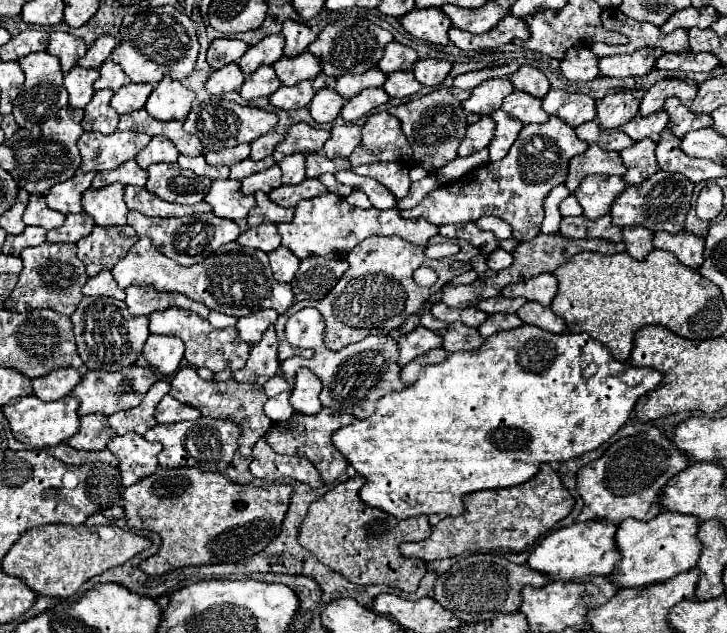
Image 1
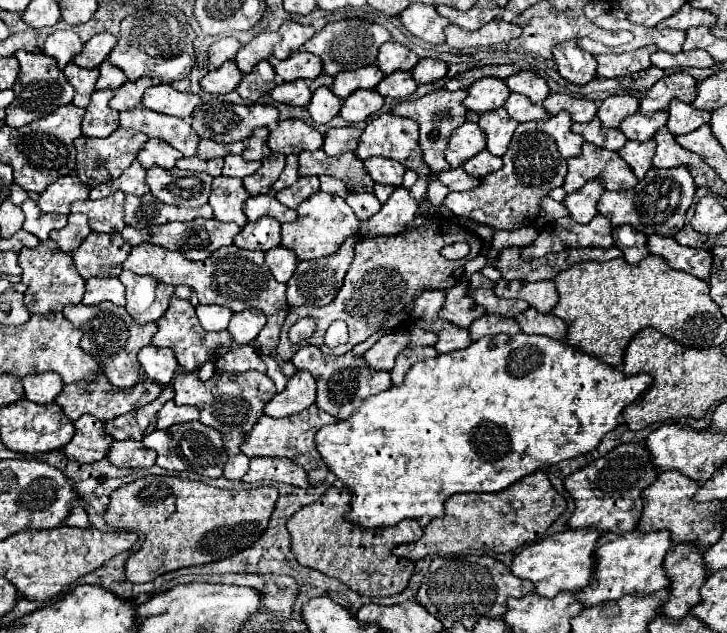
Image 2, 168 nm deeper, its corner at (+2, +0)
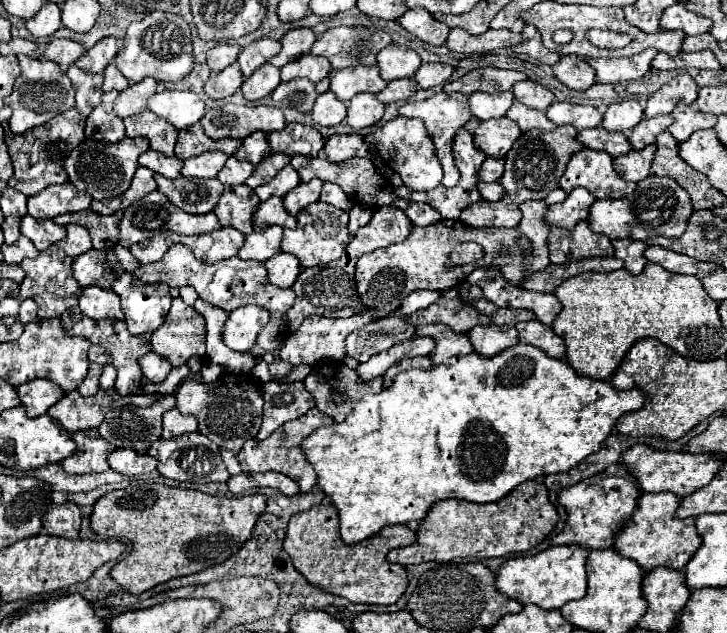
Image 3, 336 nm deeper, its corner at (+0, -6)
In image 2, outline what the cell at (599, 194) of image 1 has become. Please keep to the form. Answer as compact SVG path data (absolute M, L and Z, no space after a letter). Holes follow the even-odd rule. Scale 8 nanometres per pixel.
M588 181L582 189L568 193L562 205L568 209L574 221L584 225L596 215L596 201L600 199L602 193L604 193L604 187L600 185L600 181Z

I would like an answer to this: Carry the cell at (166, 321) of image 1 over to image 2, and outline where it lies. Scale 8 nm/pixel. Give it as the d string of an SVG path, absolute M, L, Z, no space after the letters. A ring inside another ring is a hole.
M176 295L170 299L168 311L156 325L158 325L158 331L152 337L152 345L172 349L178 365L184 367L184 371L198 371L206 361L216 361L222 355L226 355L232 345L232 337L228 331L218 331L218 333L204 331L196 319L196 313L194 313L194 307L190 305L190 301L178 299Z

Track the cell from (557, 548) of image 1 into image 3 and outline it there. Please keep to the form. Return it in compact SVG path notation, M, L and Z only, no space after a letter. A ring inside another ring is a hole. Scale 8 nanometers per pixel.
M554 545L536 555L510 557L496 573L496 587L504 595L528 605L534 603L542 609L560 609L572 599L586 595L586 559L588 549L580 545Z

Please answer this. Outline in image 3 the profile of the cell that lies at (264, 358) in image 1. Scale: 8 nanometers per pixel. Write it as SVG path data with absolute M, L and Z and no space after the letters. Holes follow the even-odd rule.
M172 245L160 261L150 263L150 265L140 263L140 267L136 267L132 271L132 275L136 279L140 279L142 283L166 283L168 287L178 287L178 289L184 285L190 285L196 289L198 297L204 303L210 303L224 311L234 311L236 307L242 307L242 305L260 305L270 313L272 323L258 334L257 347L262 351L276 353L278 347L284 343L284 317L286 317L286 311L290 309L290 305L294 303L296 295L292 289L280 289L280 287L270 285L264 263L230 257L230 259L218 261L214 265L204 265L190 253L188 247ZM278 319L282 325L274 325L274 323L278 323Z

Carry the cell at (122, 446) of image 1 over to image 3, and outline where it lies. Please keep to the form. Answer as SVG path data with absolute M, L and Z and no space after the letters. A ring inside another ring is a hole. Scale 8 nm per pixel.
M116 449L110 453L108 459L110 469L122 473L122 475L138 475L138 473L150 473L156 469L156 459L150 455L138 455L130 449Z

